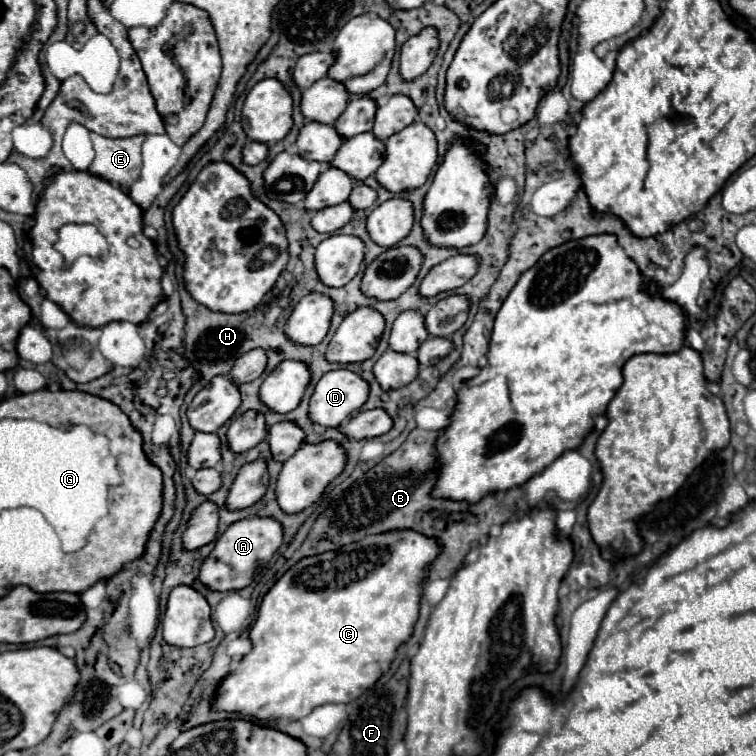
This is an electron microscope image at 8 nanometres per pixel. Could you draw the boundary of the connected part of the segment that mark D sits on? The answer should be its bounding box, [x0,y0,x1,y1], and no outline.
[309,369,369,427]

